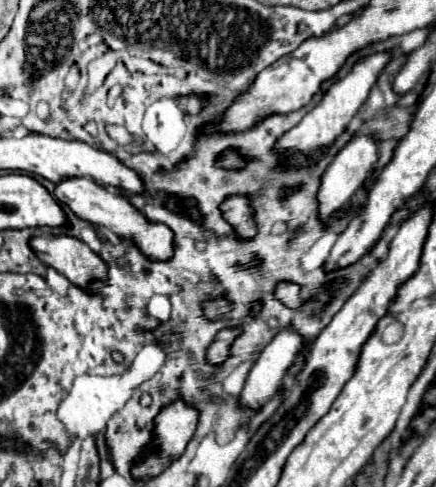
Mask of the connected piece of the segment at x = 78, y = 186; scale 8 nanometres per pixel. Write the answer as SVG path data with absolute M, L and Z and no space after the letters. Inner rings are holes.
M73 177L73 179L63 179L61 183L55 183L53 197L65 205L71 213L75 213L79 219L85 219L97 227L105 227L117 237L131 239L149 259L169 259L173 255L173 233L167 225L163 223L149 223L125 197L107 191L105 187L97 185L93 179L87 177Z

